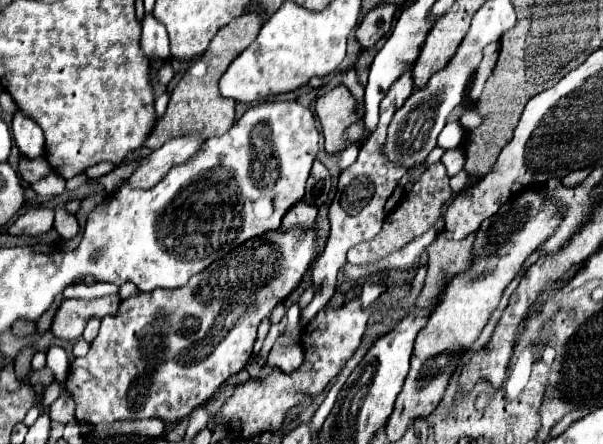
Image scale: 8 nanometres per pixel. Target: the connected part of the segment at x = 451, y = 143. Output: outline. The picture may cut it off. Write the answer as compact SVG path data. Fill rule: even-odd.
M449 122L437 140L437 144L443 150L455 150L461 146L461 142L463 142L463 128L457 122Z

